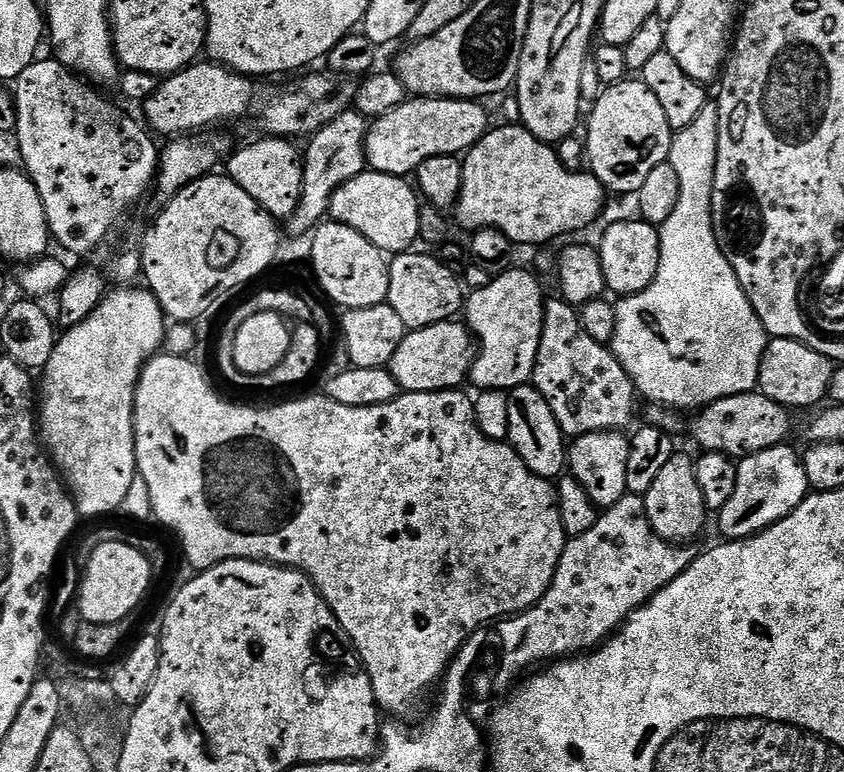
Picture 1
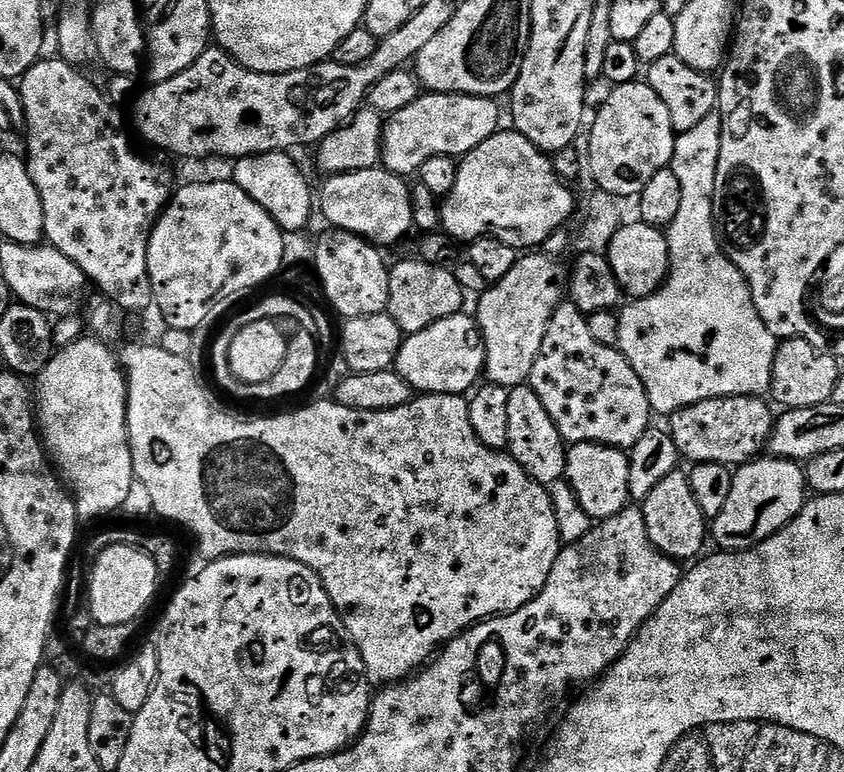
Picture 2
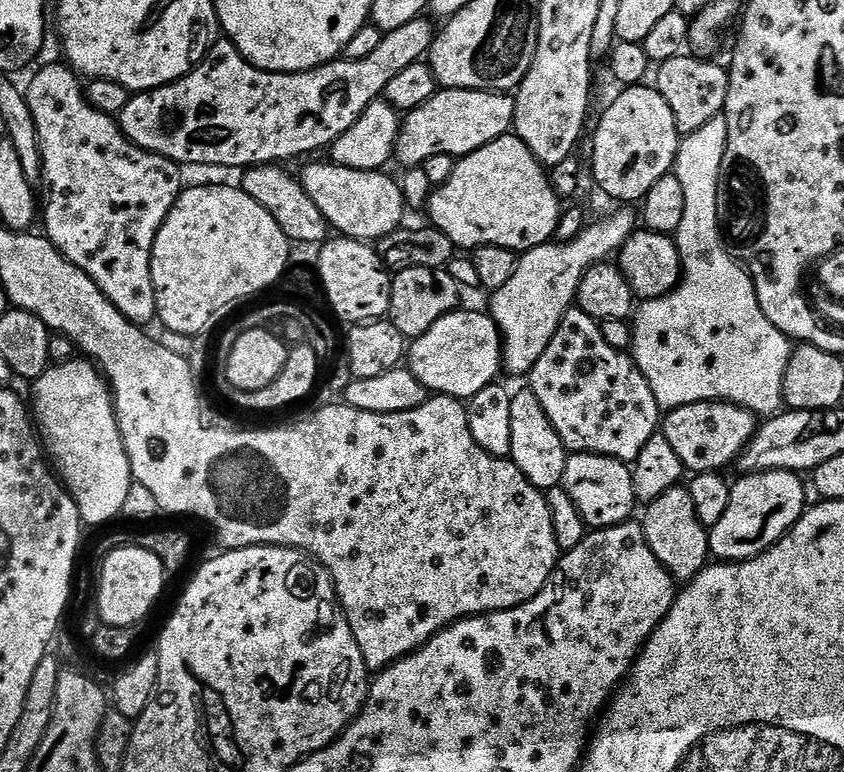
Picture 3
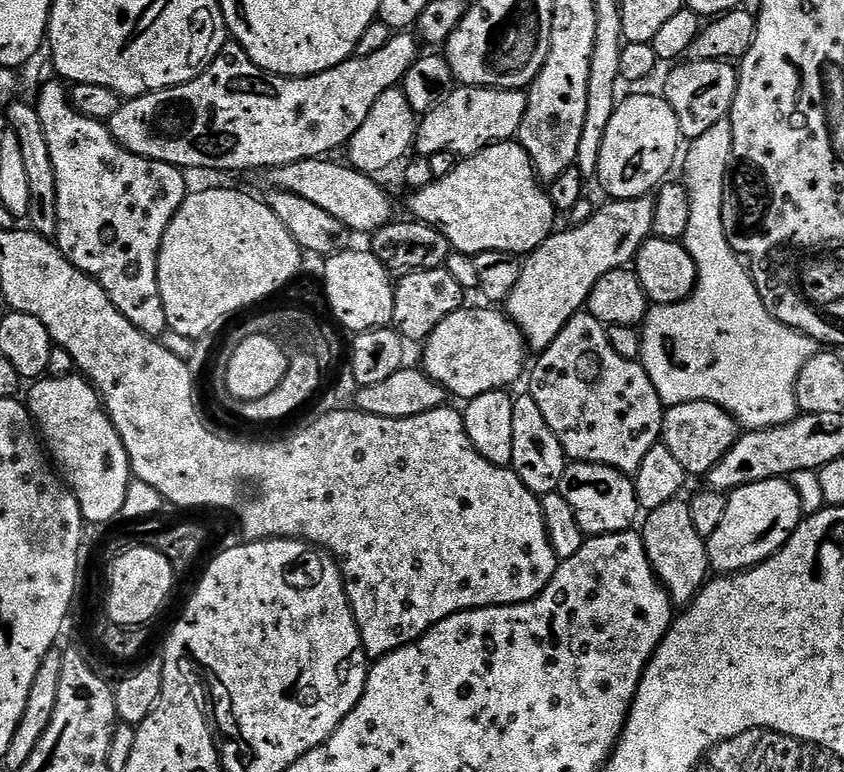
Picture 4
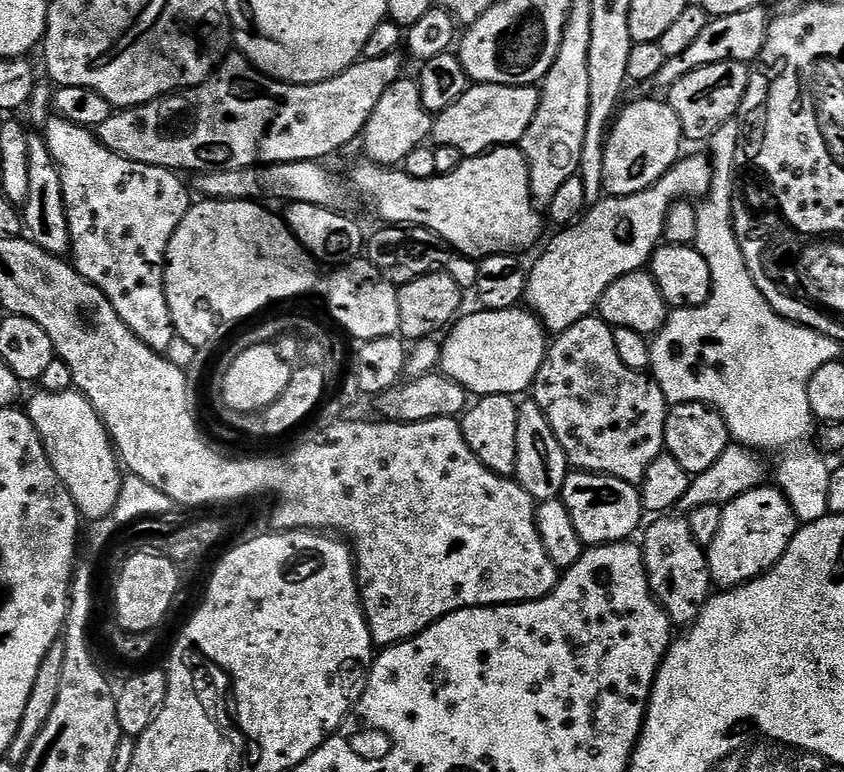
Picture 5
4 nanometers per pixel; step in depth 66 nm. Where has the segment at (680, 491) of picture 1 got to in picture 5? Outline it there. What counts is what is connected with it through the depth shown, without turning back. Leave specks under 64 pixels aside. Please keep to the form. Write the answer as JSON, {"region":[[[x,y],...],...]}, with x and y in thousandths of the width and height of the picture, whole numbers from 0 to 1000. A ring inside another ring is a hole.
{"region":[[[787,666],[774,674],[777,675],[761,689],[768,758],[797,810],[818,810],[827,801],[846,762],[838,714],[825,701],[822,692],[818,692],[818,681],[809,667]]]}

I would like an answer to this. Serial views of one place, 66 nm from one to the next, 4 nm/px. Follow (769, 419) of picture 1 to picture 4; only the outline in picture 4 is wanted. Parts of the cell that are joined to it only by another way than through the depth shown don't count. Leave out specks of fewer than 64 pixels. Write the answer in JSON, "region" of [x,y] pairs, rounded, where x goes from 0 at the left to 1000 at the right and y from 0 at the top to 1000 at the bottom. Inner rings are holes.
{"region":[[[808,521],[787,530],[783,571],[794,583],[794,588],[799,588],[800,596],[816,618],[838,618],[839,610],[855,595],[860,583],[870,578],[873,563],[872,543],[846,521]]]}

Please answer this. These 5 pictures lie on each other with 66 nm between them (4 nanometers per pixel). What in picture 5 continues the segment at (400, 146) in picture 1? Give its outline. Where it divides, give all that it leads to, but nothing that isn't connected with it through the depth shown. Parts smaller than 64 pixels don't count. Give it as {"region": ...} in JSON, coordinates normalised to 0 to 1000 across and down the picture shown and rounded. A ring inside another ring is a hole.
{"region":[[[560,108],[528,142],[515,146],[512,157],[511,185],[517,189],[538,189],[550,203],[572,202],[585,192],[615,188],[617,179],[628,168],[628,158],[633,155],[633,148],[637,142],[640,131],[639,113],[621,109],[617,114],[600,111],[598,109],[565,109]]]}

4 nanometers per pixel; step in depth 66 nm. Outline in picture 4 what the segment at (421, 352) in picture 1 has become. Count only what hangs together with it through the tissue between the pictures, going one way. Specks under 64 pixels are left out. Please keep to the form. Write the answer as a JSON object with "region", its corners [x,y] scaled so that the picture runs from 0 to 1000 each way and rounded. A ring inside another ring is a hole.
{"region":[[[551,396],[543,400],[538,407],[533,407],[533,412],[528,412],[528,417],[519,417],[519,427],[514,427],[514,433],[509,433],[500,446],[502,451],[500,481],[509,490],[514,490],[514,495],[523,497],[527,509],[536,512],[537,508],[538,512],[546,513],[546,519],[550,521],[560,518],[566,510],[601,504],[603,501],[601,497],[609,496],[621,477],[623,447],[614,422],[608,420],[596,403],[583,396],[572,398]]]}

